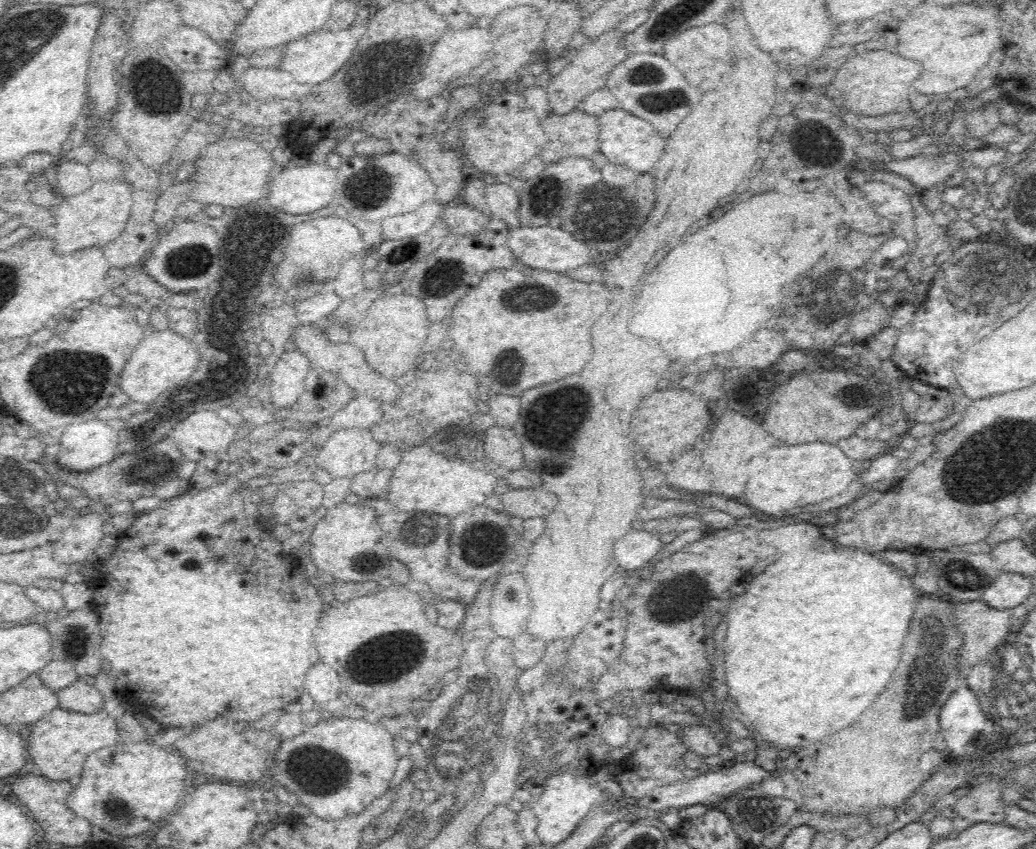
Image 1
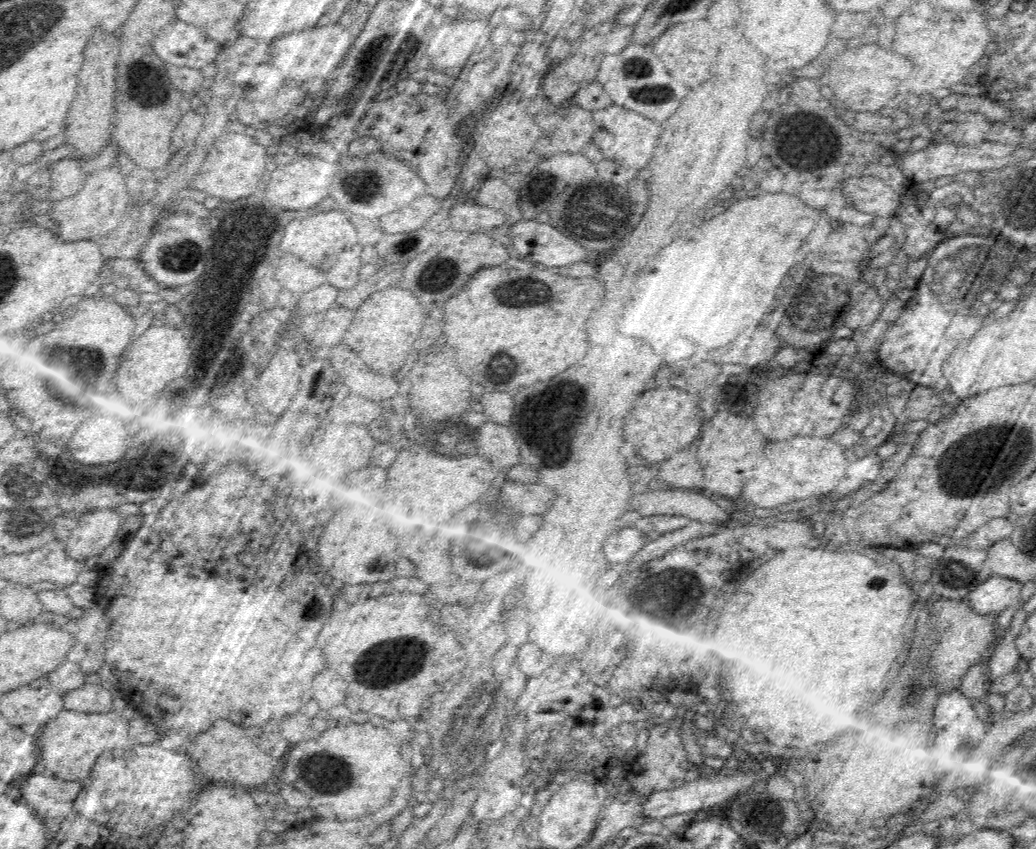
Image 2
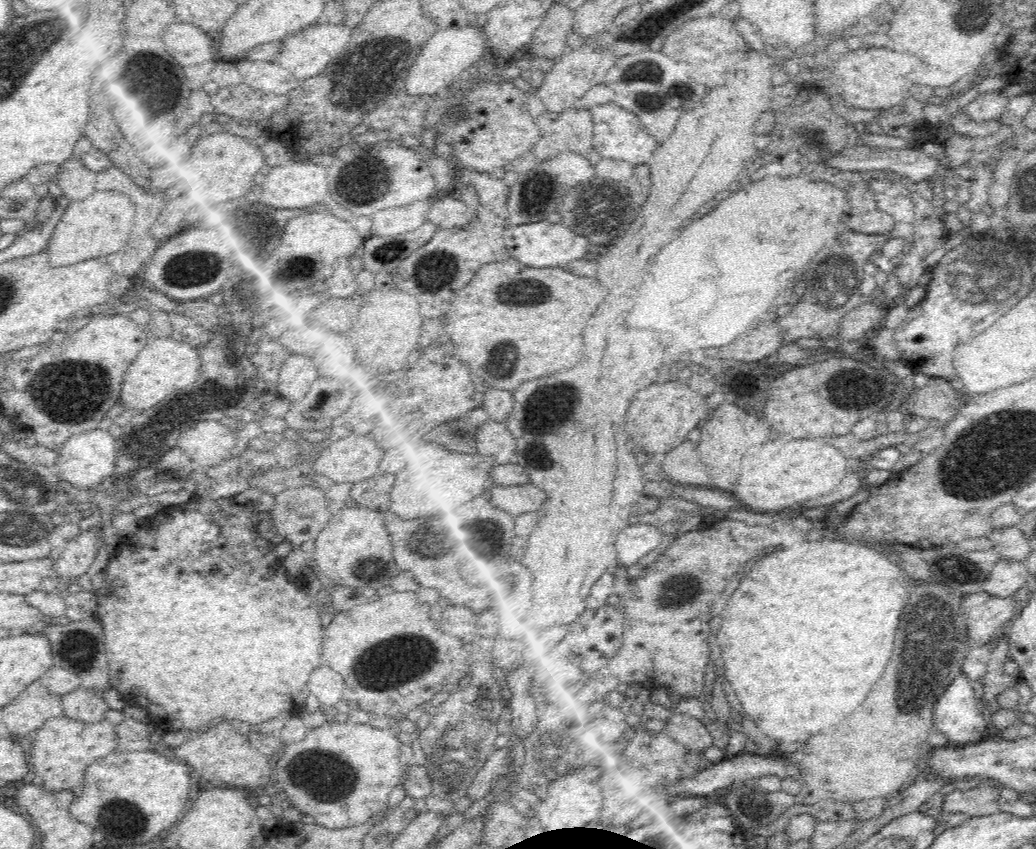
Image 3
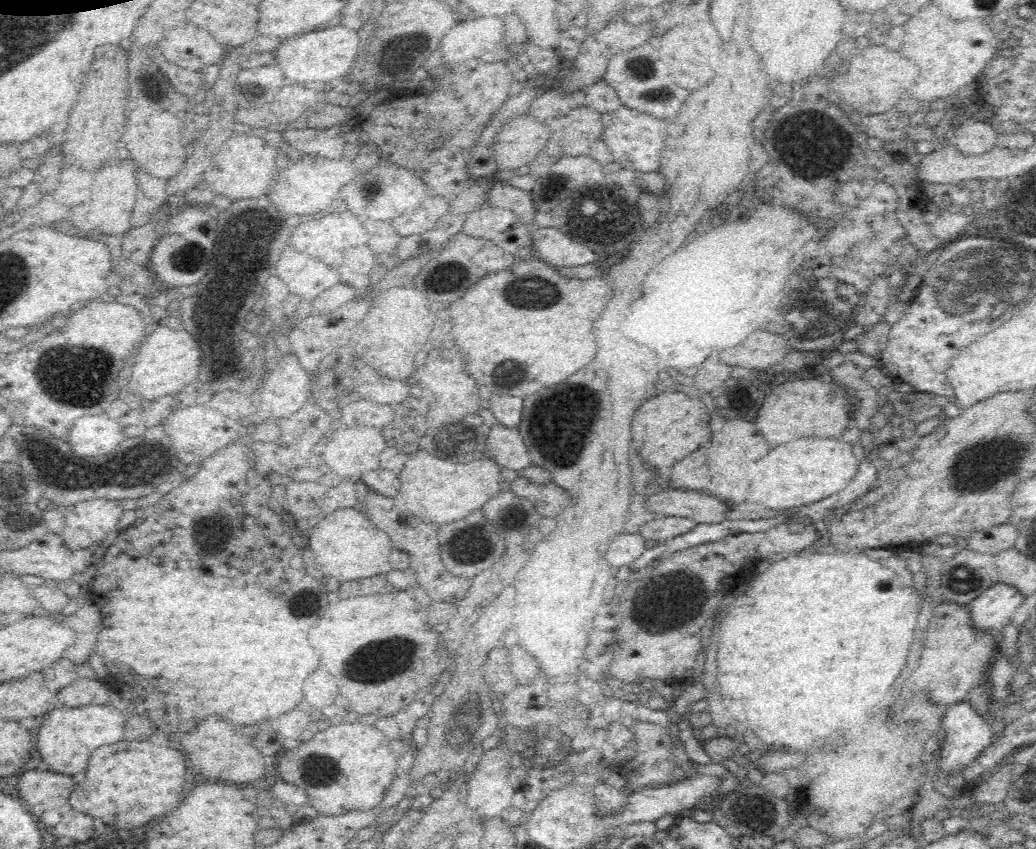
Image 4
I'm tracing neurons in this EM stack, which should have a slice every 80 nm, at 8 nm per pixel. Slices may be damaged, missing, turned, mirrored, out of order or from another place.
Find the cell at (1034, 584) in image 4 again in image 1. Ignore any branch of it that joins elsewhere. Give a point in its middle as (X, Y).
(1013, 557)

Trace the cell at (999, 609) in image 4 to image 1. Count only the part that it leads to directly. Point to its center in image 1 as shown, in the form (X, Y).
(1009, 591)

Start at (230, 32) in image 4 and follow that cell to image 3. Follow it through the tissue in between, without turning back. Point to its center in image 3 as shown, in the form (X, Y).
(206, 4)

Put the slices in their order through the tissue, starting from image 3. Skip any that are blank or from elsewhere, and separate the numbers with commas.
3, 1, 2, 4

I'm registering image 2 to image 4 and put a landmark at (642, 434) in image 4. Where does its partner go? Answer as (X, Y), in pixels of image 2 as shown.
(635, 431)

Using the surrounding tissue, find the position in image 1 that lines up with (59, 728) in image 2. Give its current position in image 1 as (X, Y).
(52, 725)

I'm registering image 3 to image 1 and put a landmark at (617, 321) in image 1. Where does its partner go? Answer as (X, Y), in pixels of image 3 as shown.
(613, 315)

